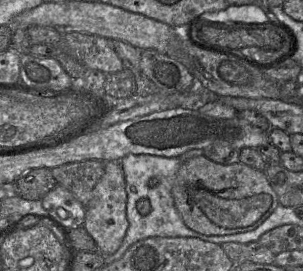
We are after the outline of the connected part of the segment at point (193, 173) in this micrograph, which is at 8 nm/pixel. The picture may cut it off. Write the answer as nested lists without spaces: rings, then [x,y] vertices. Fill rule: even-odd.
[[[205,156],[184,161],[172,187],[174,205],[187,227],[209,236],[232,235],[252,231],[260,226],[279,205],[277,194],[272,189],[264,171],[238,162],[232,165],[215,163]]]

